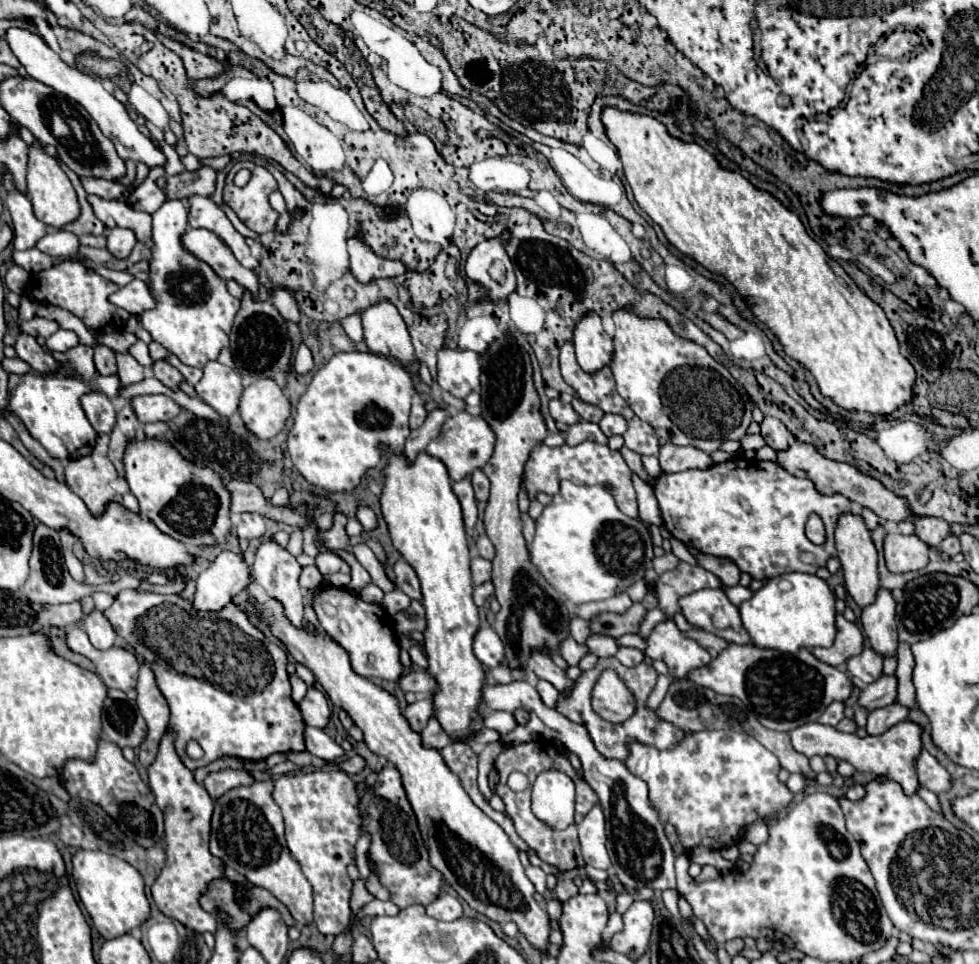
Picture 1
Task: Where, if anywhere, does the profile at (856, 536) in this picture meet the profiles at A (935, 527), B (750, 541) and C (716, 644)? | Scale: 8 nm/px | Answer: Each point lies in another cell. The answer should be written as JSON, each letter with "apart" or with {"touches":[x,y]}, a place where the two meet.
{"A":"apart","B":{"touches":[835,527]},"C":"apart"}

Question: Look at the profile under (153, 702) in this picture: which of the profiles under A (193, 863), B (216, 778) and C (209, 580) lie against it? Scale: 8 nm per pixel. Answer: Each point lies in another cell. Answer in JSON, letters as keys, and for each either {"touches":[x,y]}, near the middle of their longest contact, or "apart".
{"A":{"touches":[157,747]},"B":"apart","C":"apart"}

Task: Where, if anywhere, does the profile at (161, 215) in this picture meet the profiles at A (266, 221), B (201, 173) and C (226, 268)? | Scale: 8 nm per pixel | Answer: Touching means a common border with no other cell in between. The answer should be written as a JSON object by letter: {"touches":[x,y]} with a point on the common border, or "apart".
{"A":"apart","B":{"touches":[175,198]},"C":{"touches":[198,258]}}

